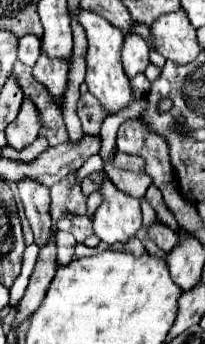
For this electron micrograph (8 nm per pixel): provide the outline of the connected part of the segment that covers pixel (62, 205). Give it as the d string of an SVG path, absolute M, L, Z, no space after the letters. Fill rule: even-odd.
M76 170L50 187L50 197L50 214L54 220L54 228L56 228L56 222L62 216L62 212L86 214L86 196L82 194L80 182L76 178Z

